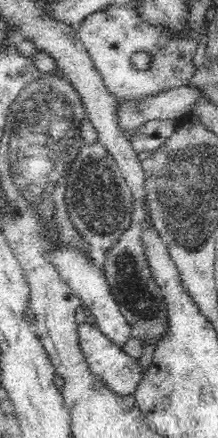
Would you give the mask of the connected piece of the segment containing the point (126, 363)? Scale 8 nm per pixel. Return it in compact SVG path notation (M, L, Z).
M89 323L81 324L78 334L80 335L81 351L85 355L86 363L91 372L99 380L105 382L110 387L110 391L115 393L115 395L121 397L134 395L141 381L141 373L143 373L140 361L124 353L121 347L115 345L109 337L106 337L99 329L96 329L95 325Z

